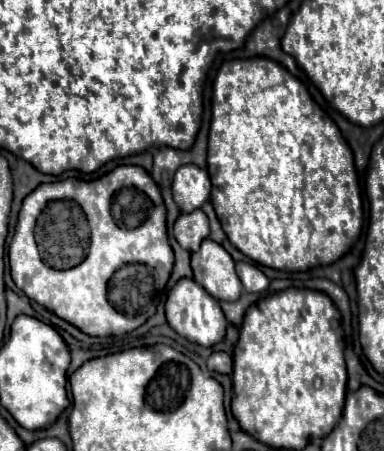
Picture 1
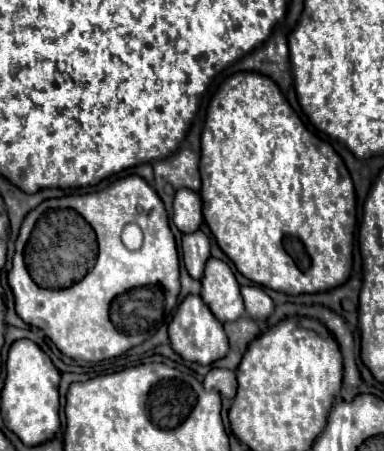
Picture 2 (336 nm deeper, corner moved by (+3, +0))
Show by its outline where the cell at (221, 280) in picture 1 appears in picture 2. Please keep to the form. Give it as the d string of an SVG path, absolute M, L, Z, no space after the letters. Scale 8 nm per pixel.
M215 257L205 263L205 275L201 279L201 297L213 311L213 315L223 321L235 321L245 315L245 307L239 293L239 283L231 267Z

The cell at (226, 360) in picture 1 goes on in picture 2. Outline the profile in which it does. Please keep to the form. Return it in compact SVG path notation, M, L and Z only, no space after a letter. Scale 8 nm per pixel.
M213 367L203 381L205 389L217 389L221 395L233 399L235 391L237 391L237 379L235 379L235 371L231 369L221 369L221 367Z

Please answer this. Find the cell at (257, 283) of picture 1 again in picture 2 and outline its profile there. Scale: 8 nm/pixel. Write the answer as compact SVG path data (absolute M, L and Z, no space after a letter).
M243 285L241 295L245 299L245 311L255 321L265 321L273 313L271 297L257 285Z

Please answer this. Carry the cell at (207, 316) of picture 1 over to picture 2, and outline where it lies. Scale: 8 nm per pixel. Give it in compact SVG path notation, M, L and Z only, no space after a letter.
M187 295L181 301L181 305L177 307L169 323L169 339L177 355L181 355L187 361L201 363L201 365L211 365L213 361L221 359L229 351L229 343L227 343L223 325L213 317L211 309L201 301L199 295Z

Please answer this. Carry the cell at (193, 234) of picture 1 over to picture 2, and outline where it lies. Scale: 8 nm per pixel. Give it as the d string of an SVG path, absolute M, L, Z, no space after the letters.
M203 231L187 233L187 235L183 235L181 247L183 247L183 263L189 271L189 275L195 277L195 279L201 279L205 261L209 259L209 239L207 239L207 235Z

